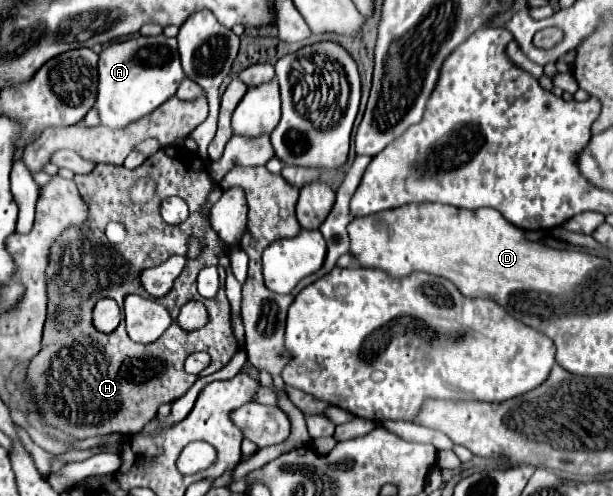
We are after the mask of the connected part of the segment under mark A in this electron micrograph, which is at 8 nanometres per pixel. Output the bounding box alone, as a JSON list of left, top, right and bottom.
[95,36,185,130]

